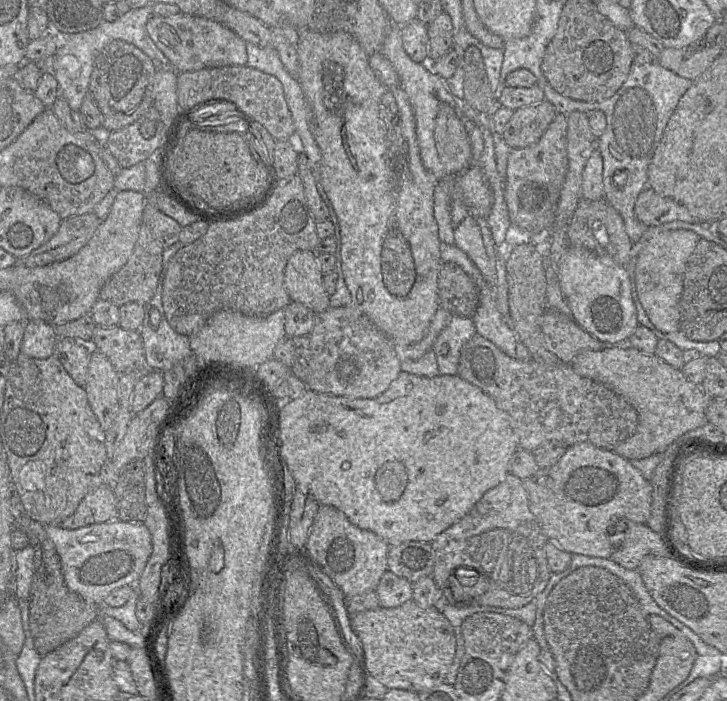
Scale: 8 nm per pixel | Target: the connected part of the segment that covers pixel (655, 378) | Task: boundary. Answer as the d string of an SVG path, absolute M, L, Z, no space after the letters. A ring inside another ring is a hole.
M620 344L581 352L572 359L570 366L580 376L603 384L623 397L637 411L636 431L613 450L627 460L664 452L676 439L708 422L705 415L708 397L701 385L688 381L681 370L655 354L645 354L628 344Z

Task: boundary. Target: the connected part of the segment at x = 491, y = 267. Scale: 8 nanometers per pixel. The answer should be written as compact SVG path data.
M468 215L454 228L454 244L464 251L478 268L483 280L494 292L496 302L497 277L495 257L488 257L486 253L476 217Z

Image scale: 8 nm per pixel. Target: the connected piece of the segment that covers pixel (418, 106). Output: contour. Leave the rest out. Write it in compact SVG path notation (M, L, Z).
M393 24L390 27L380 52L392 64L398 75L401 87L408 96L415 118L416 138L423 166L430 171L438 181L448 176L456 176L448 175L443 164L440 162L434 132L440 105L450 106L458 116L458 106L463 106L466 102L464 99L453 96L448 90L447 80L431 72L429 65L415 63L409 58L403 48L401 26Z

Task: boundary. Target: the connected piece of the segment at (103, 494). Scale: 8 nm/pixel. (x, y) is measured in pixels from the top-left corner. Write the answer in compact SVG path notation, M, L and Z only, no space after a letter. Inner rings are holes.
M102 484L89 492L73 517L73 529L119 519L114 491L107 484Z

